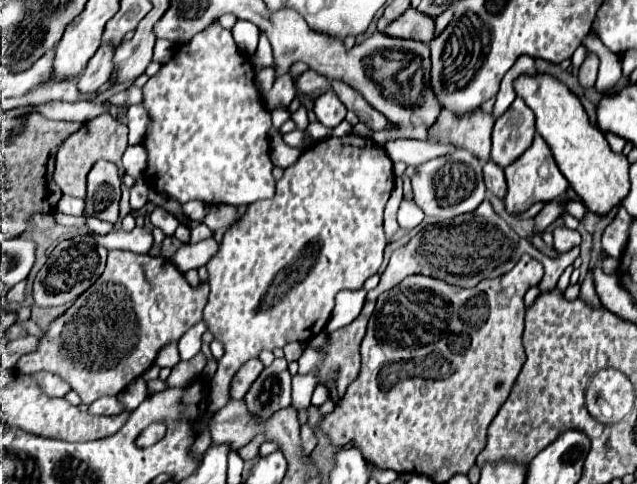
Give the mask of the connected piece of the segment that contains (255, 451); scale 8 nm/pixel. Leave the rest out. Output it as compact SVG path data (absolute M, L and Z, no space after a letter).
M257 435L248 445L239 449L238 453L244 461L253 460L259 455L260 446L266 442L264 435Z

